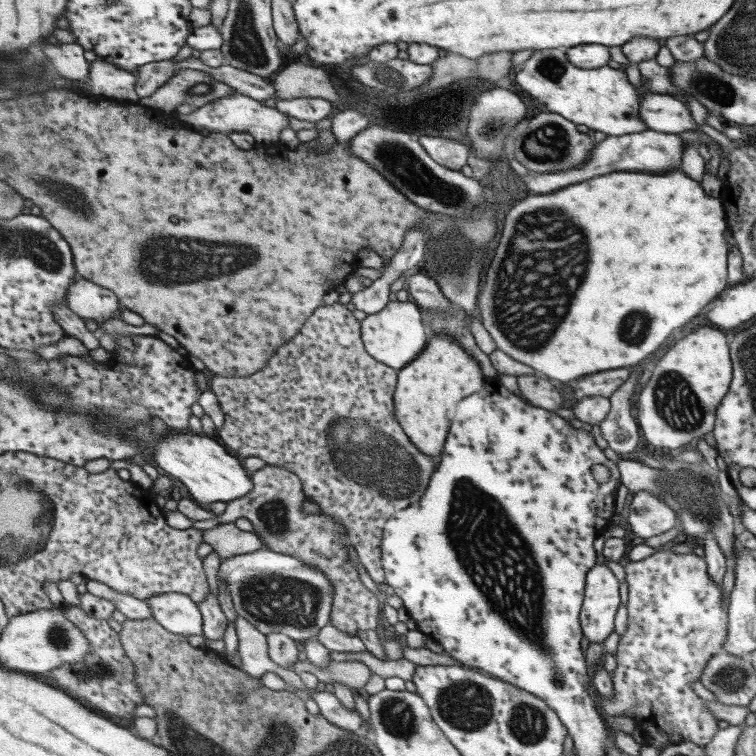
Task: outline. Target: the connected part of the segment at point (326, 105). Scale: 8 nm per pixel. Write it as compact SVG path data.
M293 98L291 100L278 100L276 108L281 112L299 120L319 122L325 118L332 118L333 104L324 98Z

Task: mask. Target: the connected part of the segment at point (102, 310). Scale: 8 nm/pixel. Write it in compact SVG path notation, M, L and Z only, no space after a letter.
M77 277L70 285L69 296L66 296L68 308L85 320L95 320L103 326L109 318L122 320L124 307L115 292L87 280Z

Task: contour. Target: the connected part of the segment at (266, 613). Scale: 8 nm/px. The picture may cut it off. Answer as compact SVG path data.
M266 548L231 556L221 560L216 576L223 582L227 580L237 614L263 634L283 633L306 642L331 622L335 603L335 588L331 580L325 576L325 572L295 556Z

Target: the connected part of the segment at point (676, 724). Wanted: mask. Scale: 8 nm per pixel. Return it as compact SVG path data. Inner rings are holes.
M655 550L656 552L644 559L632 562L629 561L624 565L624 580L627 582L628 597L626 602L626 629L619 637L616 652L613 655L616 667L612 672L611 677L611 698L605 700L603 694L595 692L595 700L599 703L600 710L603 710L605 715L621 716L623 713L629 713L629 718L635 721L635 726L639 727L639 731L645 736L644 744L659 748L660 750L667 747L667 745L678 743L681 741L691 741L699 747L709 743L711 737L715 735L717 728L717 716L711 714L705 708L705 700L693 692L693 679L700 680L701 673L705 669L705 663L711 659L715 653L721 652L723 648L723 641L725 641L725 633L727 633L727 608L723 608L721 604L721 582L715 584L712 582L711 576L707 576L706 562L704 558L692 554L687 555L673 555L668 550Z

